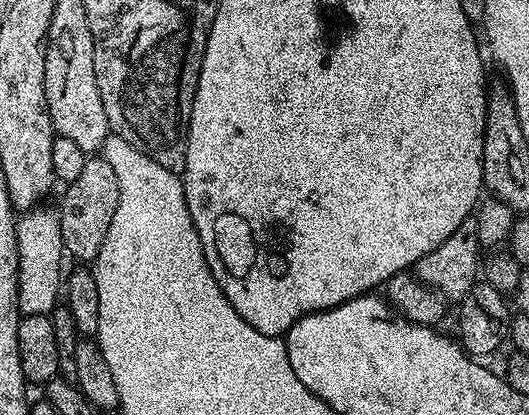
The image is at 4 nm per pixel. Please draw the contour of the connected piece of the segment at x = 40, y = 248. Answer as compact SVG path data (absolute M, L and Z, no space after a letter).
M38 205L24 212L16 220L19 281L17 282L17 309L22 316L49 315L58 306L63 291L61 262L67 259L61 216L46 205Z

